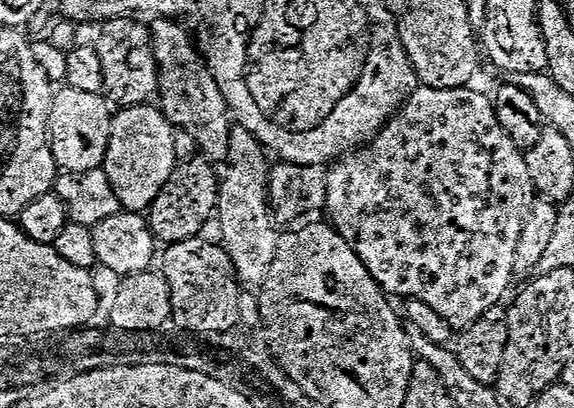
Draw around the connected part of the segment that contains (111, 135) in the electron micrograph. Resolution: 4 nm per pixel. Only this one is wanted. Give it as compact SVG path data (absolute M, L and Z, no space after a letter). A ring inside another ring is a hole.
M148 103L134 104L120 109L117 117L112 117L107 128L107 143L103 169L108 180L108 187L114 193L129 192L145 176L145 171L153 164L153 155L161 143L171 136L171 124L157 108L149 108Z

